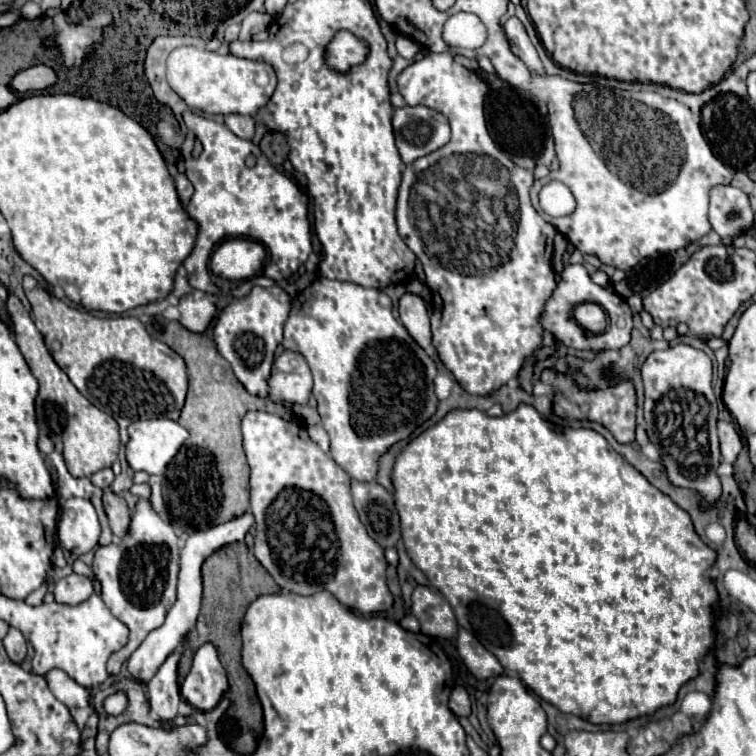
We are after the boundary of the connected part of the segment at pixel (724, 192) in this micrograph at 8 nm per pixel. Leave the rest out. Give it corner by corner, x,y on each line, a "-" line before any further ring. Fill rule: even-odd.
719,185
711,191
709,223
721,237
739,237
753,229
755,213
749,197
731,185

